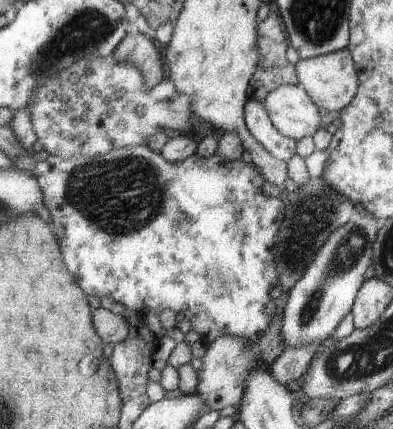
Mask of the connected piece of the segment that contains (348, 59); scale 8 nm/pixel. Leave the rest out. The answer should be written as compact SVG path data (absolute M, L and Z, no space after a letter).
M345 48L309 59L298 59L294 64L297 86L311 95L312 102L320 111L338 112L344 109L358 90L358 70L349 50Z

